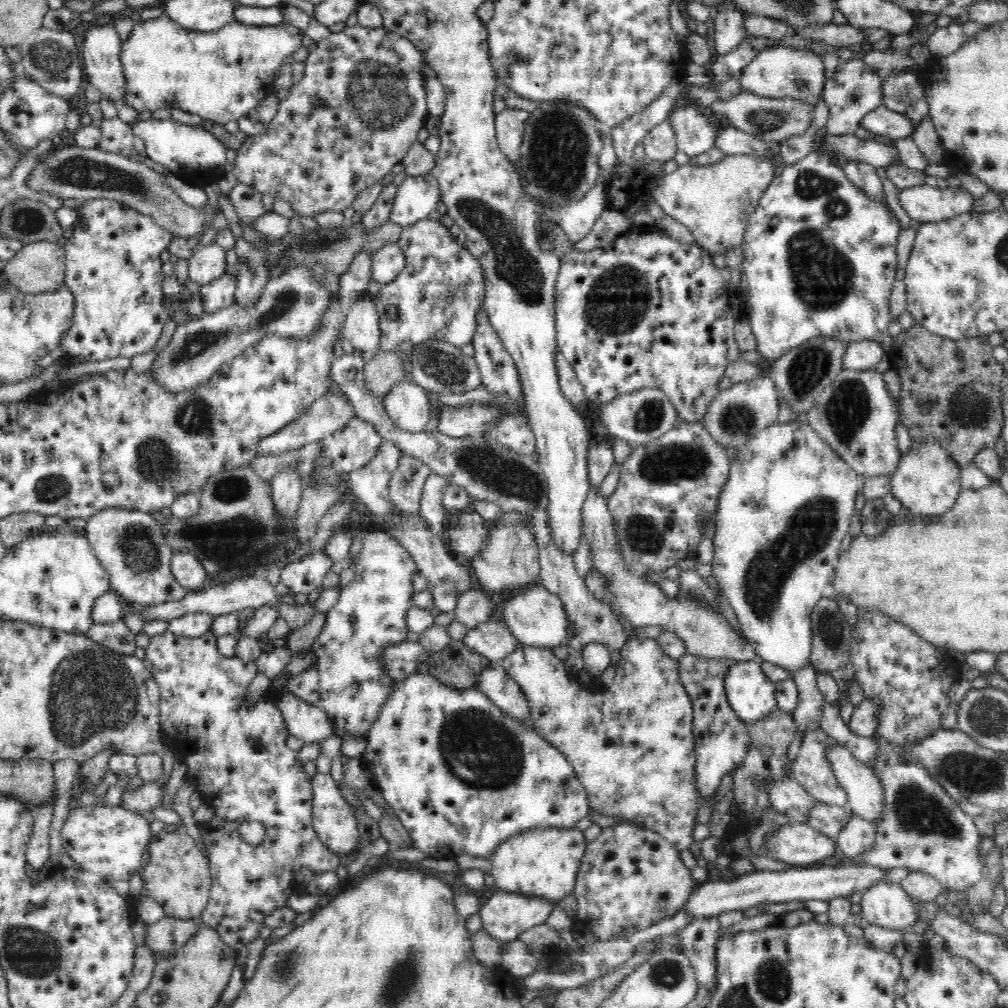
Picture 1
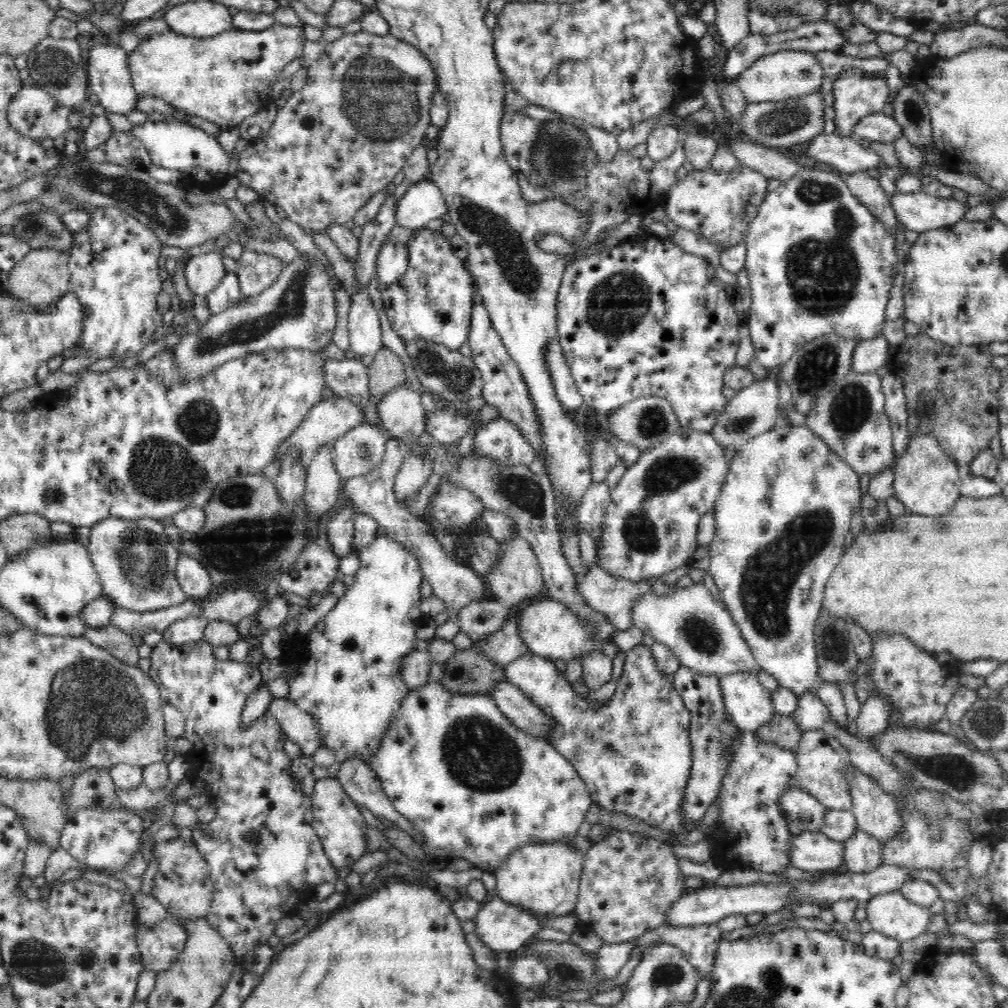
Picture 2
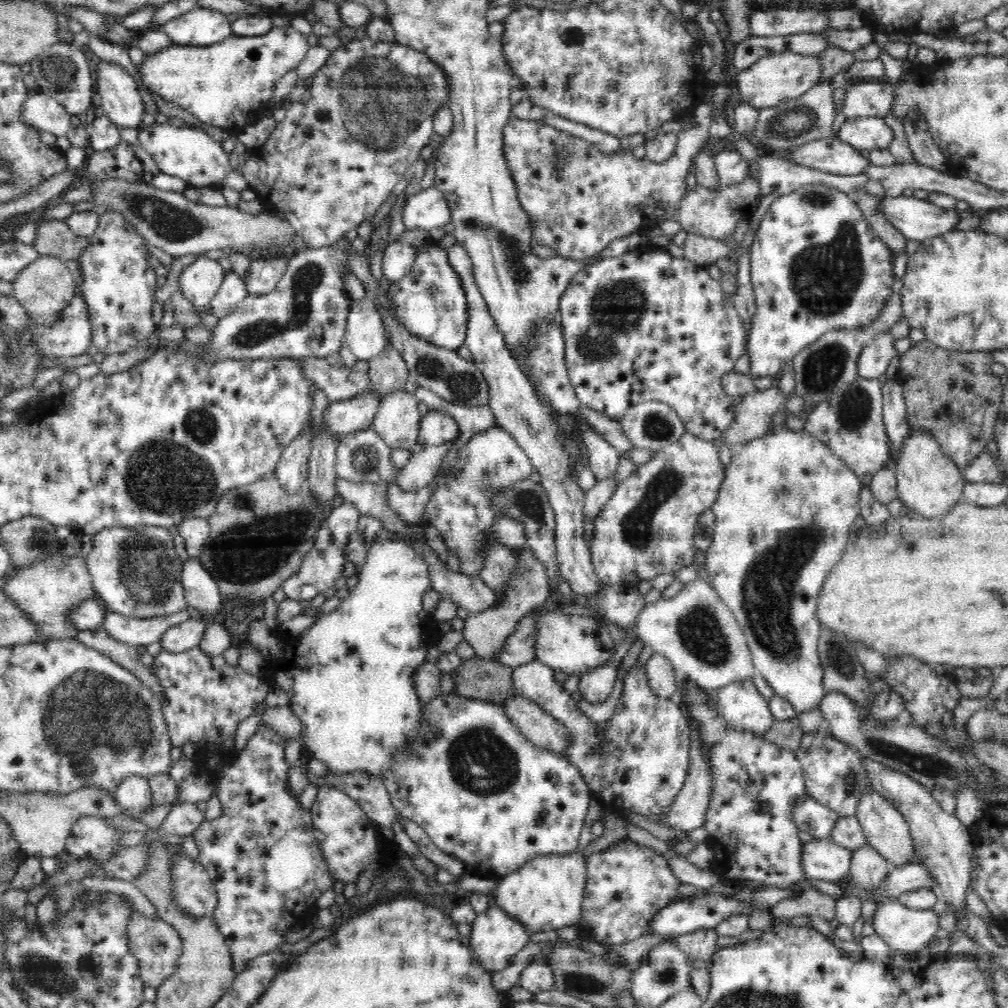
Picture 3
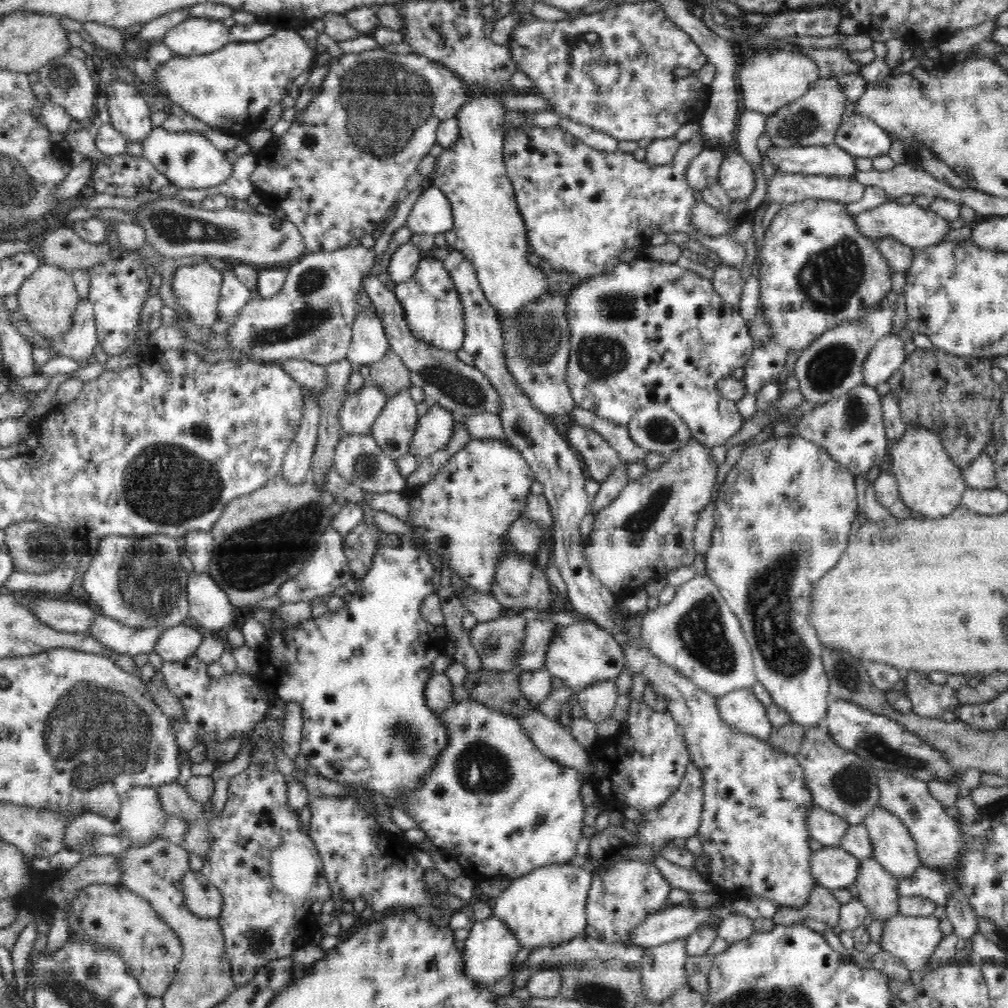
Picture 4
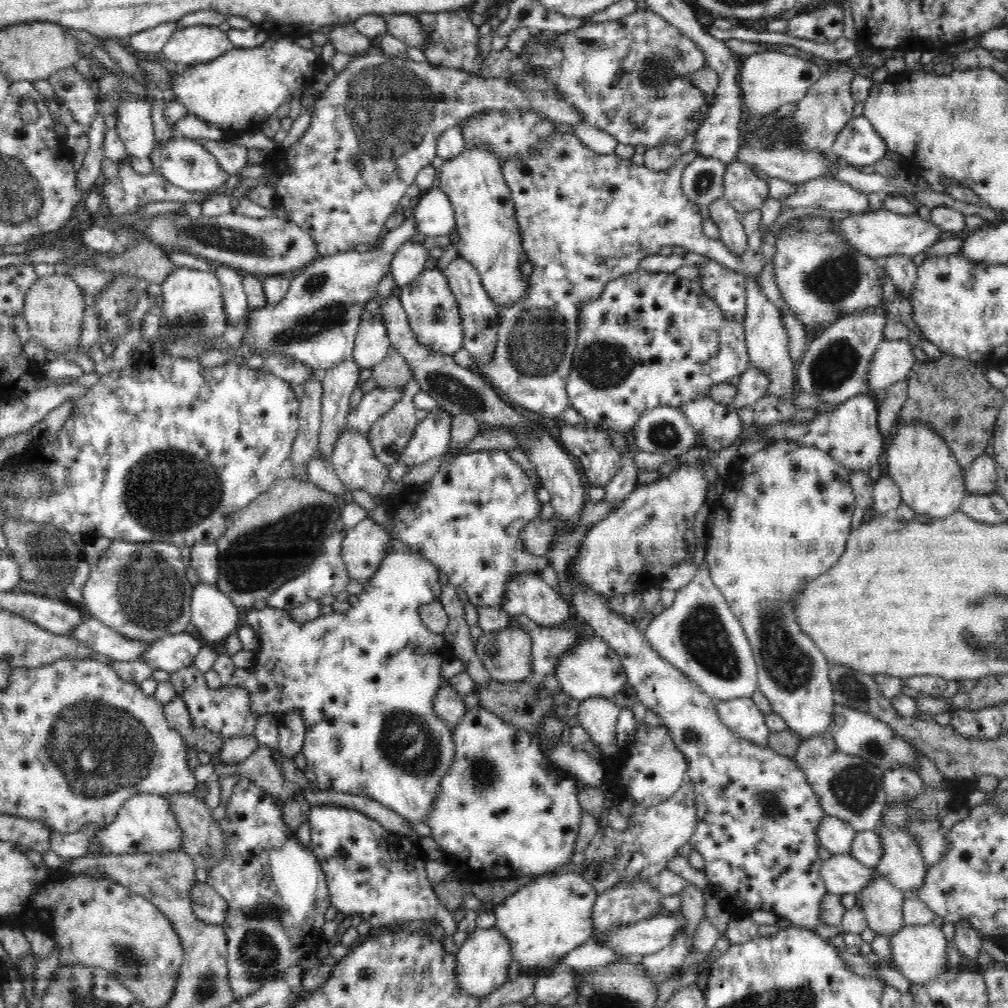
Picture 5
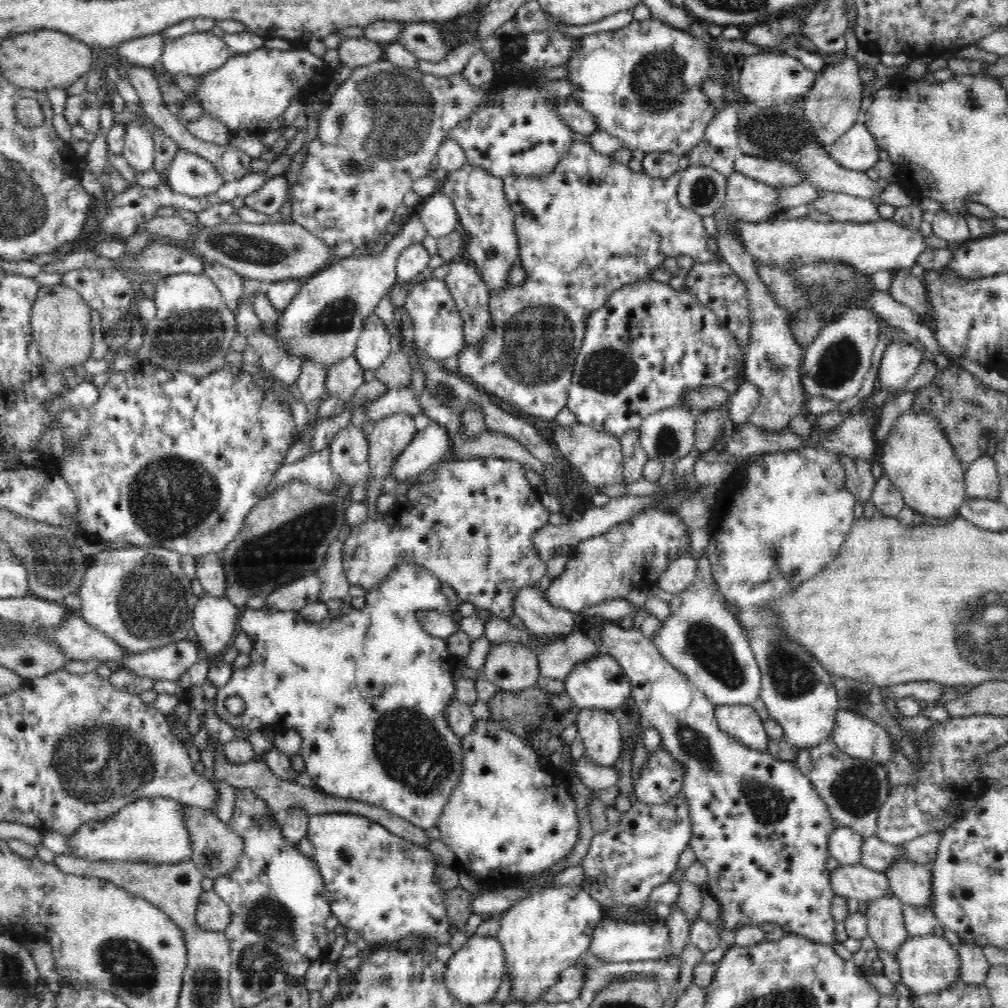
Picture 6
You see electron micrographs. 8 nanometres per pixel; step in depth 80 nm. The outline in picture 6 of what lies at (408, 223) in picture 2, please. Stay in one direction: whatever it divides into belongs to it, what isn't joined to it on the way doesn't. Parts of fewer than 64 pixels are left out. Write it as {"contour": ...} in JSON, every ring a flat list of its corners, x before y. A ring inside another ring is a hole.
{"contour":[[436,190,415,209,424,223,427,234,433,237,446,236,459,226,456,207,448,196]]}

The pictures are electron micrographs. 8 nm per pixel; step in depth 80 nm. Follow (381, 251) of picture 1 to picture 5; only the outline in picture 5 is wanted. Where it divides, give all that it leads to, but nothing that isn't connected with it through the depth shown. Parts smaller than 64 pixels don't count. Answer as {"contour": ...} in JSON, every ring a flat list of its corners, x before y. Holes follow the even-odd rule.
{"contour":[[408,242,392,257,389,271,398,287,410,284,424,270,429,249,423,244]]}

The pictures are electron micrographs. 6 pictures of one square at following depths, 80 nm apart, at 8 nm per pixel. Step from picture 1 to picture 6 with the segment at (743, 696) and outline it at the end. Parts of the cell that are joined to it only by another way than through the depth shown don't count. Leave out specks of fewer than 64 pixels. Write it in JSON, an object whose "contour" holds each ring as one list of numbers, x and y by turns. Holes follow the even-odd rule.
{"contour":[[716,705,715,717,720,729,740,743,758,751,767,750,770,741,768,733,766,733,762,718,752,705]]}

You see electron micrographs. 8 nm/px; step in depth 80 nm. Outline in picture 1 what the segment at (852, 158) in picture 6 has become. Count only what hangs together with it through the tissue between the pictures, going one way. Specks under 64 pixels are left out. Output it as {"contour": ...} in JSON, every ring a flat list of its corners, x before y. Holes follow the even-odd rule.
{"contour":[[883,105,864,116,860,126,870,131,872,136,886,136,894,142,898,139,909,138,915,132,915,126,909,122,908,116,892,111]]}

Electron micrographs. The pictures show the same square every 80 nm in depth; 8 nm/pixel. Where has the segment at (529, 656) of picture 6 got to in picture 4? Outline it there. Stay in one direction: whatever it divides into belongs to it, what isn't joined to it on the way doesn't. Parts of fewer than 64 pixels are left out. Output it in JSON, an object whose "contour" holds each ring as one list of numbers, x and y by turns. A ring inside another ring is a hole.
{"contour":[[505,610,505,613,498,616,496,620,477,623,474,628,468,630,470,642,477,650,484,669,489,672,514,672,519,675,524,673,518,669,518,666,515,666,515,662,523,651,526,622,523,610]]}

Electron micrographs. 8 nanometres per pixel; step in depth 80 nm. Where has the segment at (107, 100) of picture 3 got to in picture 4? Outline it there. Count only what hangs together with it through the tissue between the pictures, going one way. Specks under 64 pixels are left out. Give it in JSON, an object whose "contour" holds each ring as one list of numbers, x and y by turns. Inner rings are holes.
{"contour":[[120,80,101,89,108,95,111,126,128,141,144,143,150,130,154,130,151,126,152,108,147,98,140,96,132,84]]}

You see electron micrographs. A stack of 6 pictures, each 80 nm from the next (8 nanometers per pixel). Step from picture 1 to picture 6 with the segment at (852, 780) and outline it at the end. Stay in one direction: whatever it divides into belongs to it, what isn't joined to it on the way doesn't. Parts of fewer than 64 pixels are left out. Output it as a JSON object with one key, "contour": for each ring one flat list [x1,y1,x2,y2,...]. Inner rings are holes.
{"contour":[[898,859,884,872,891,892,900,898,904,905,928,907,932,898,932,873,926,865,908,859]]}

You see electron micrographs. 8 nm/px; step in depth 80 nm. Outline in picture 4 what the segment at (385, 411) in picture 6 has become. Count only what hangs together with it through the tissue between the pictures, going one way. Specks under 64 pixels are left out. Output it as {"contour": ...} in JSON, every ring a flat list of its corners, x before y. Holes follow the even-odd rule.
{"contour":[[367,383,357,393,348,394,339,410,339,425,347,433,371,434,372,425,392,396]]}

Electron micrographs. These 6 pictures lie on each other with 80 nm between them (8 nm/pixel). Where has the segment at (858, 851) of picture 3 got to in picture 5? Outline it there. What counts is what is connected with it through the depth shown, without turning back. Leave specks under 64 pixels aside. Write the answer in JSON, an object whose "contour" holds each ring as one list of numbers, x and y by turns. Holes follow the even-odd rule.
{"contour":[[875,872,873,879,856,894,856,904,862,907,868,926,874,934,890,938,903,924,904,891,891,885,884,875]]}

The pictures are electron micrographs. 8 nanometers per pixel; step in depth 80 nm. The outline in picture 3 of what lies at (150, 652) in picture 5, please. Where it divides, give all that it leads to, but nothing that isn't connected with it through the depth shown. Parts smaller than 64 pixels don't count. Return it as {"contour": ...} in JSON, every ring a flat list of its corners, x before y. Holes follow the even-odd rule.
{"contour":[[192,617,186,622,176,624,176,626,168,628,162,635,159,640,161,648,172,653,179,653,199,646,207,625,208,622,198,617]]}

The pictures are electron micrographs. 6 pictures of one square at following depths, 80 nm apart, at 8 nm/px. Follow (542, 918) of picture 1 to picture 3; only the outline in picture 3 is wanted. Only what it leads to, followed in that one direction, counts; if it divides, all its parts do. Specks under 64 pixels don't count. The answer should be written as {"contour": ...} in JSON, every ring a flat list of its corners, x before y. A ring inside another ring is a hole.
{"contour":[[494,903,488,910,476,915,471,927,468,946,472,949,472,961,476,966,482,967,486,974,492,974,506,967,511,962,512,956,518,954,533,938,524,923,520,923,518,919,514,919]]}

